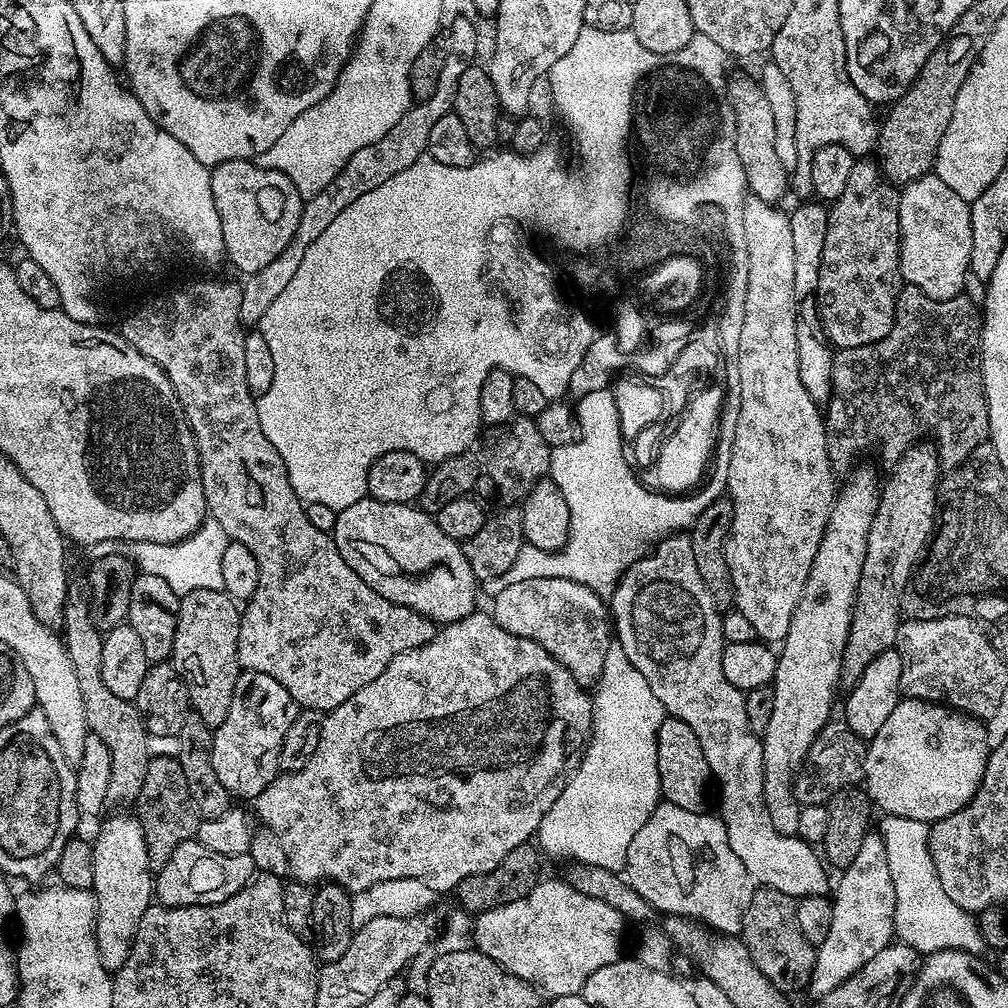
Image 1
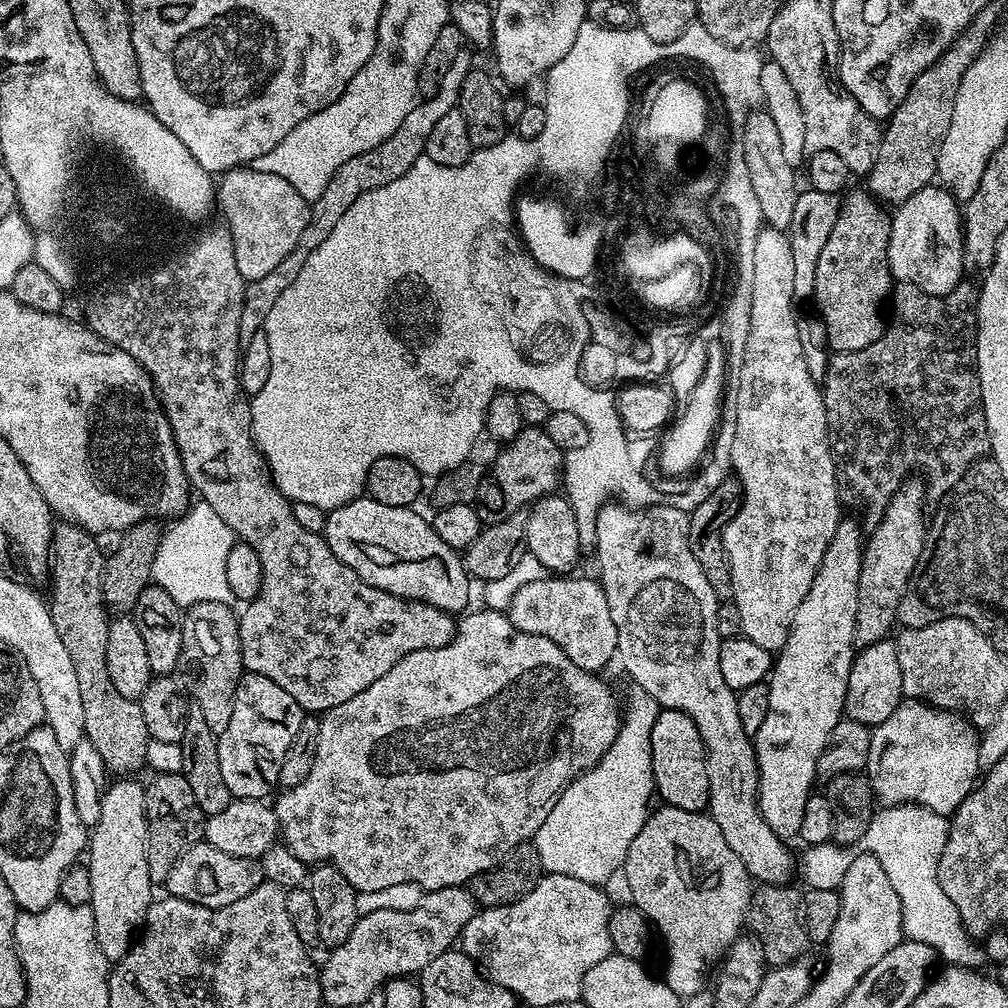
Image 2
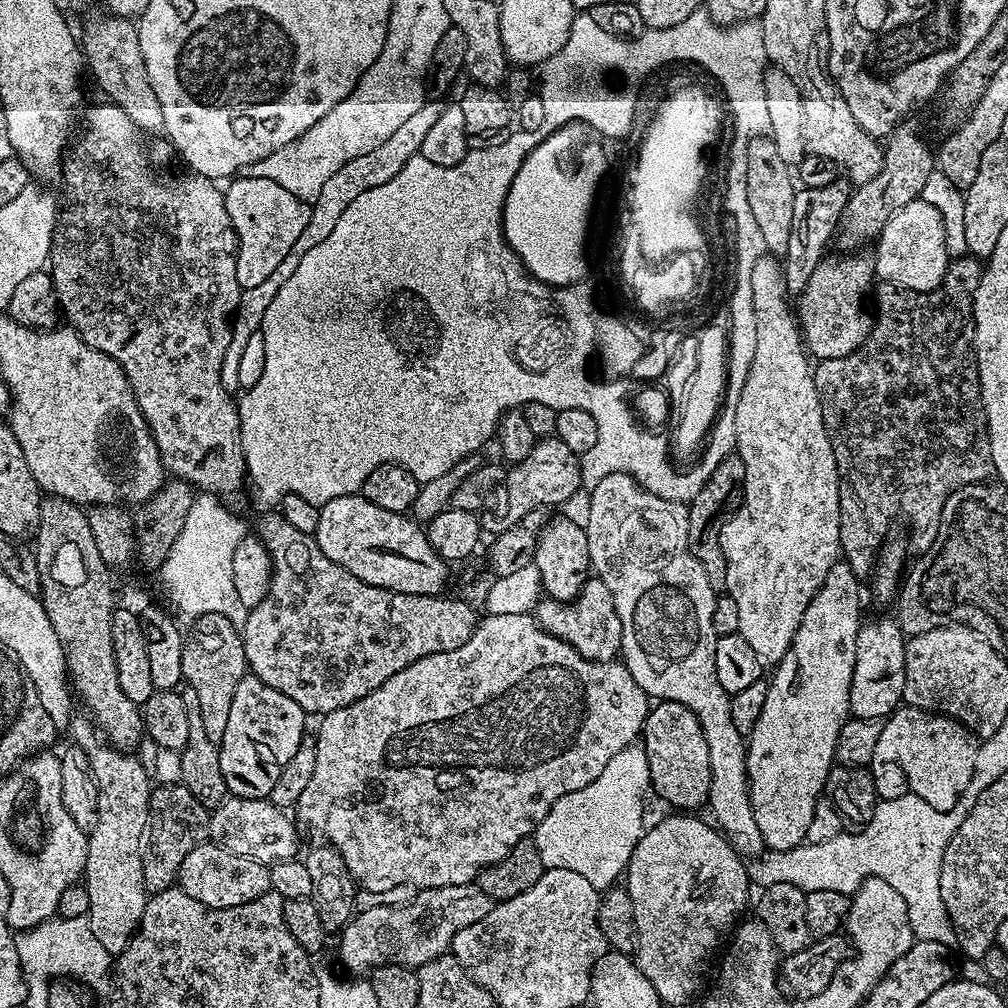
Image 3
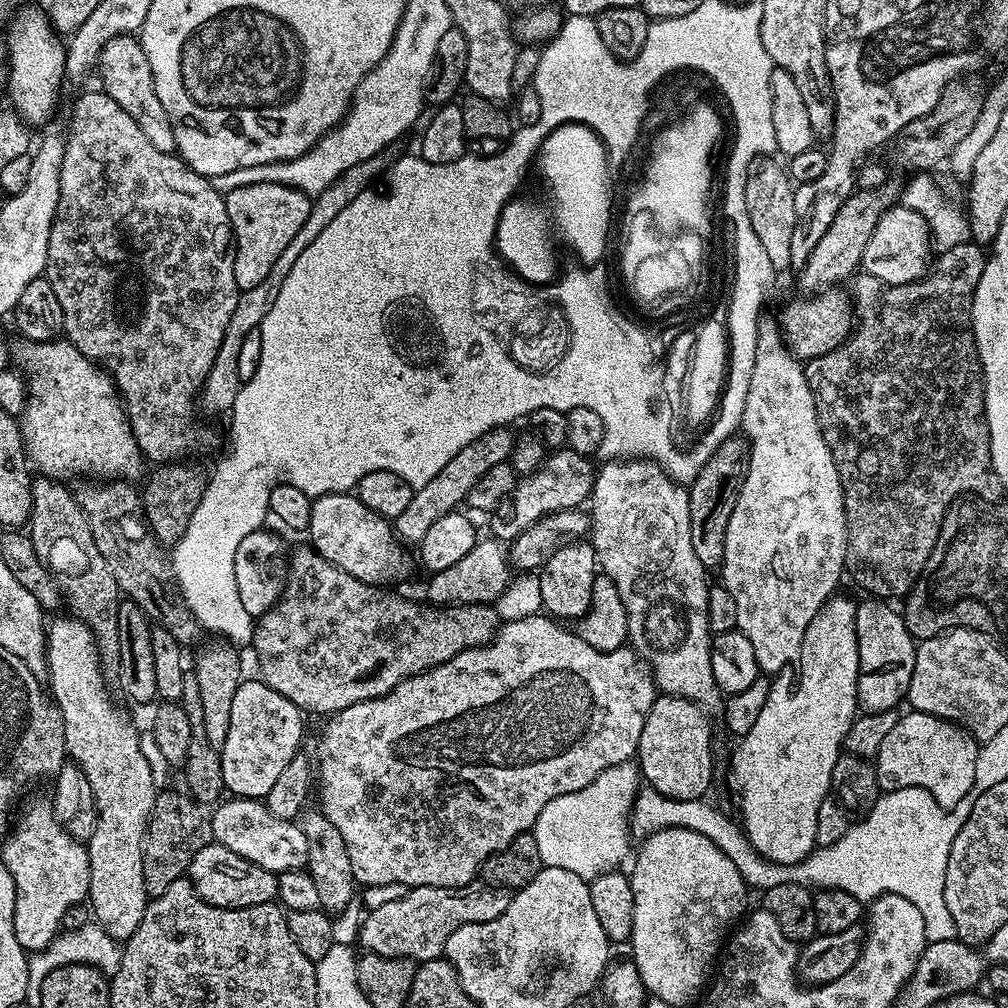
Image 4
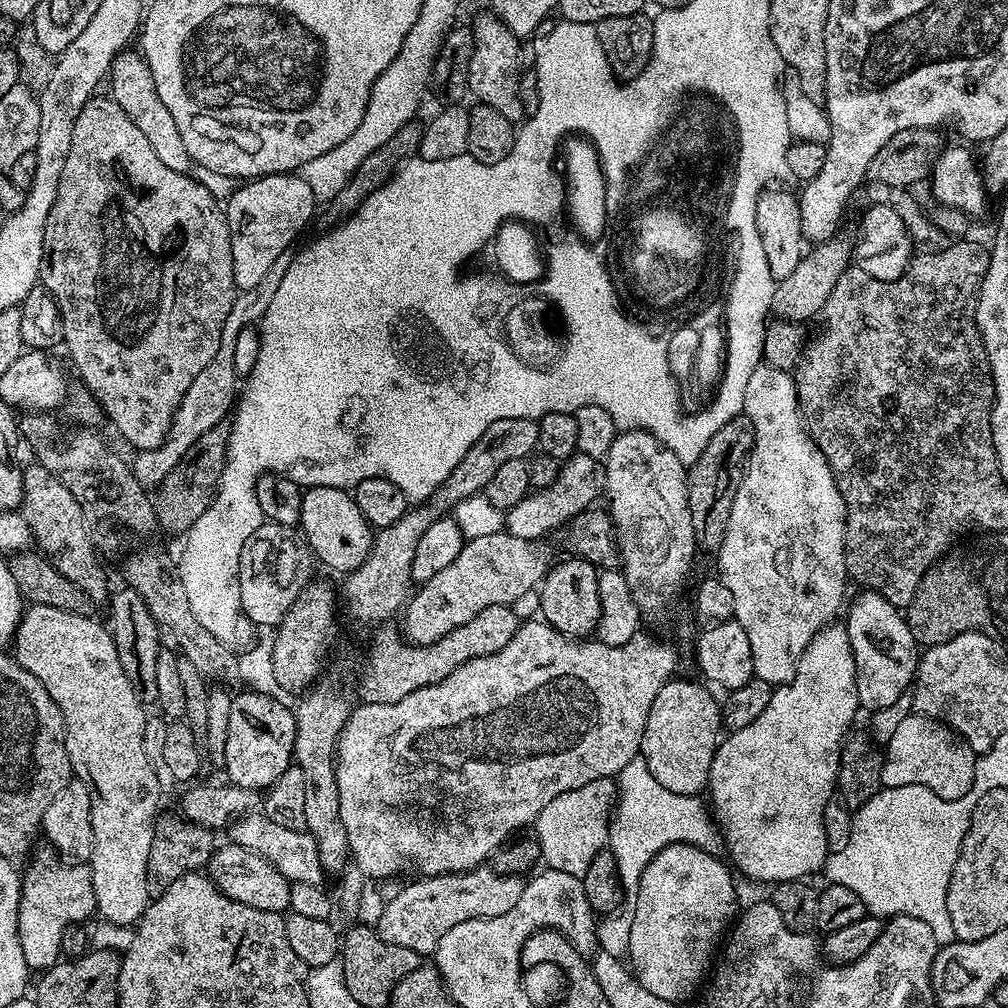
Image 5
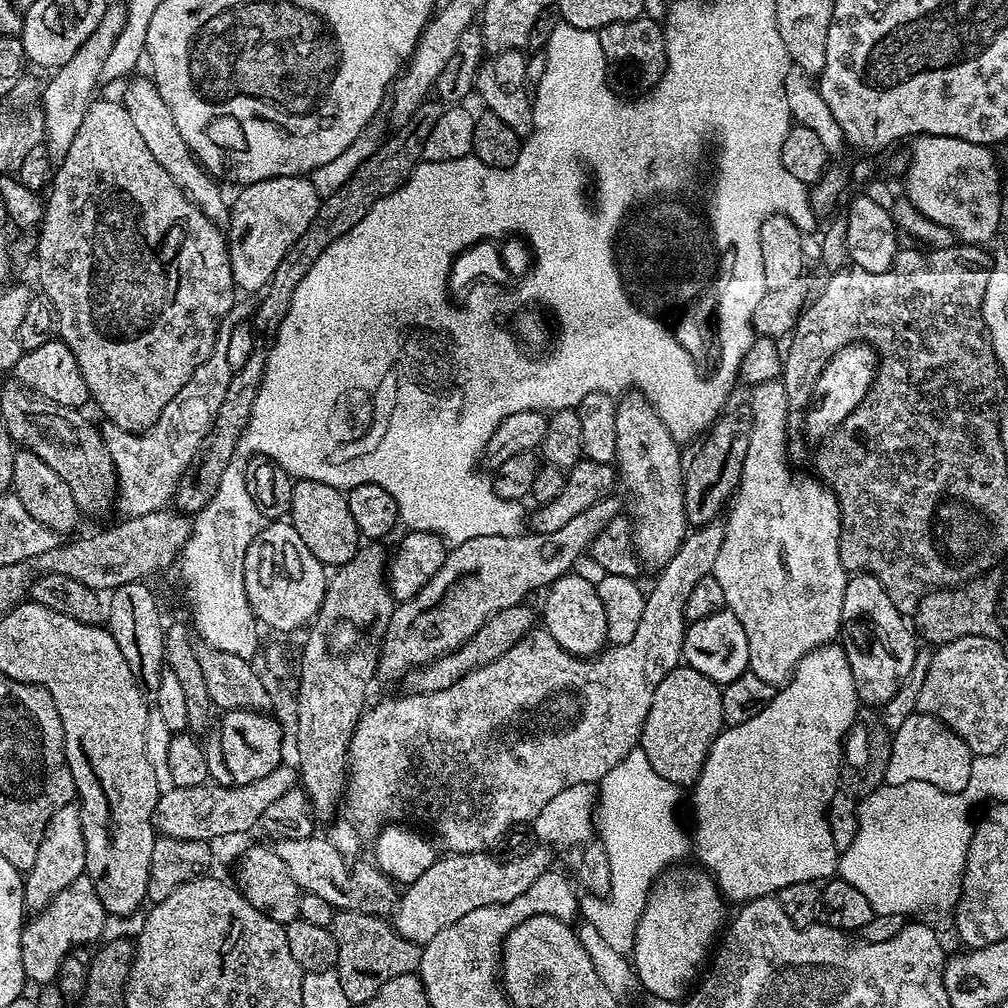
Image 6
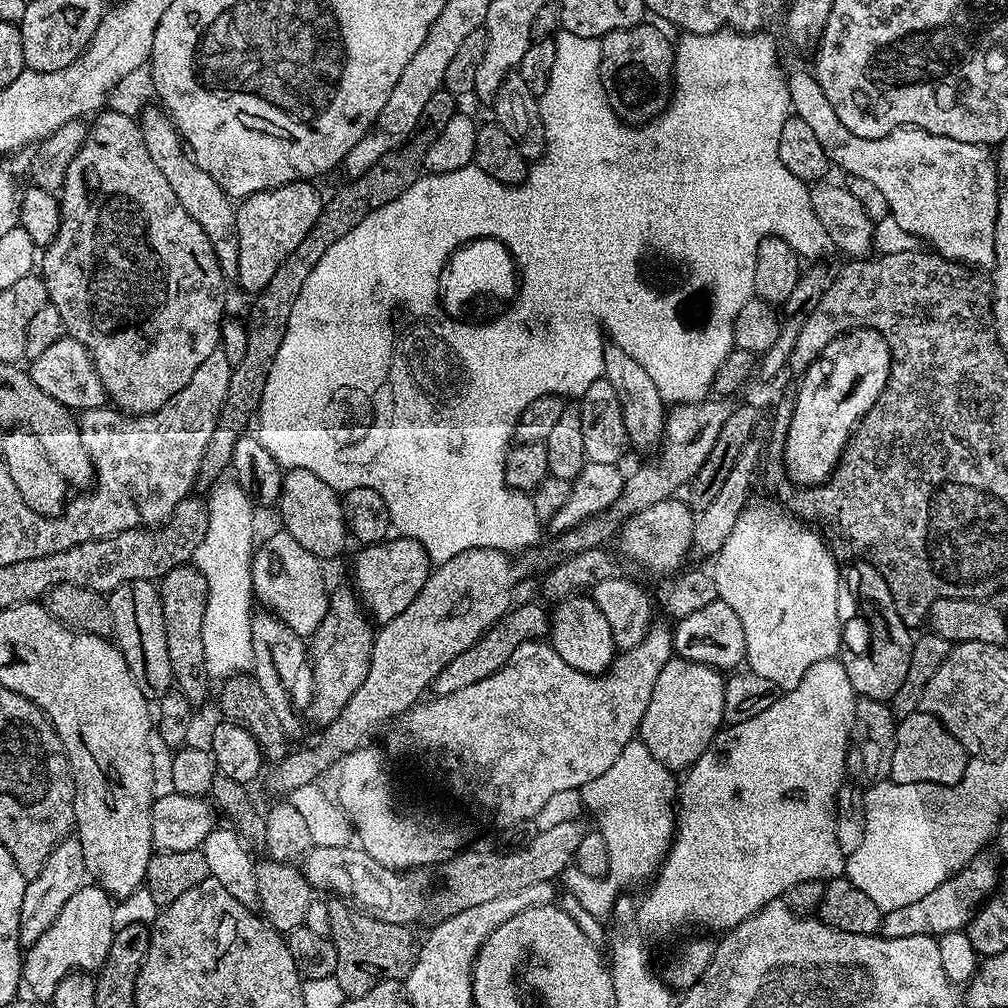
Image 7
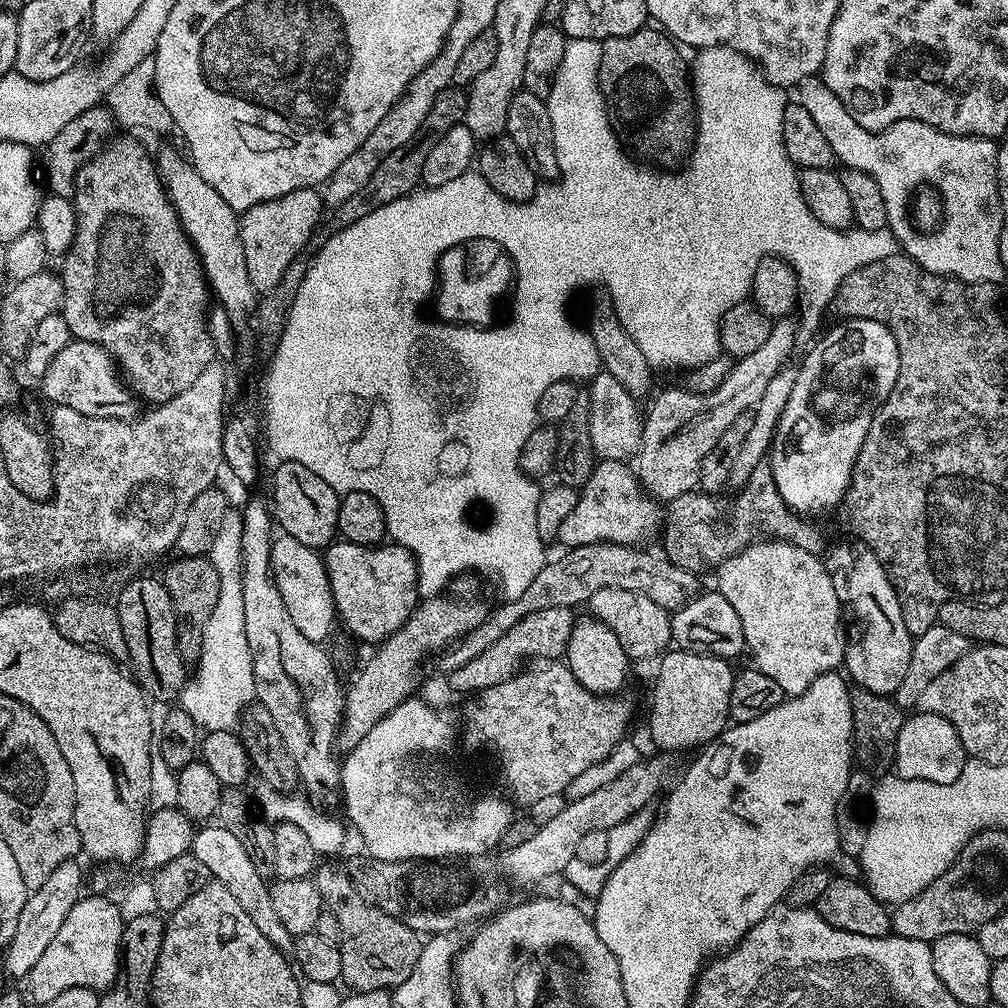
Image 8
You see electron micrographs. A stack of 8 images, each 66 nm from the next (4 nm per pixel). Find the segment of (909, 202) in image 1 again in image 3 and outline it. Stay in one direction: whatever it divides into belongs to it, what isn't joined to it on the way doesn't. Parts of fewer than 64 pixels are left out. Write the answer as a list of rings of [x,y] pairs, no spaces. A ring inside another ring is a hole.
[[[921,198],[902,206],[890,222],[881,230],[880,235],[874,240],[876,252],[874,251],[874,263],[876,275],[885,284],[892,284],[896,288],[905,288],[915,292],[929,292],[934,290],[944,281],[944,276],[949,270],[948,261],[948,232],[944,229],[944,216],[928,201],[928,198]]]

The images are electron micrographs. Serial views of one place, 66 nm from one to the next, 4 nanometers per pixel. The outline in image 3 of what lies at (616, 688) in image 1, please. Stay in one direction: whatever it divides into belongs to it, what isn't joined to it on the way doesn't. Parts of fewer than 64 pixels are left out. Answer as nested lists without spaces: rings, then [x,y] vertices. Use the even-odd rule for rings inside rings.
[[[639,743],[622,750],[622,754],[614,754],[614,758],[606,762],[606,770],[602,770],[590,786],[582,786],[582,790],[558,798],[537,826],[534,839],[545,869],[574,870],[574,874],[582,874],[590,886],[601,890],[613,887],[619,881],[616,879],[625,875],[634,846],[645,831],[644,791],[647,793],[649,788],[650,766]]]

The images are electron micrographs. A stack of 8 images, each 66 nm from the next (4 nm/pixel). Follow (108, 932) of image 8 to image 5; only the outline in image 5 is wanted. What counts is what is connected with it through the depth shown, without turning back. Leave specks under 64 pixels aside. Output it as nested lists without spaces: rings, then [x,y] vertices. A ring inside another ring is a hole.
[[[40,856],[25,871],[20,885],[20,905],[18,906],[18,942],[22,946],[22,958],[26,958],[29,969],[47,970],[61,959],[60,943],[71,924],[80,924],[91,916],[97,915],[94,898],[94,882],[92,869],[84,862],[60,862],[64,864],[48,864],[44,856]]]

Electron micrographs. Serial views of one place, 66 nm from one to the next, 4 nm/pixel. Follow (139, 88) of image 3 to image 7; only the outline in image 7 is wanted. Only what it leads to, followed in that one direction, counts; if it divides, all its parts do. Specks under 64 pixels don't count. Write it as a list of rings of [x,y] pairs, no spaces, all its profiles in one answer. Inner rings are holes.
[[[149,106],[140,113],[138,123],[142,130],[142,138],[146,142],[146,150],[150,150],[150,158],[162,170],[166,182],[170,182],[170,190],[174,190],[182,210],[206,230],[206,238],[214,246],[214,254],[218,258],[218,266],[225,277],[235,277],[238,270],[238,234],[236,233],[236,208],[233,197],[224,193],[222,186],[210,178],[196,165],[185,143],[180,139],[172,117],[160,106]]]

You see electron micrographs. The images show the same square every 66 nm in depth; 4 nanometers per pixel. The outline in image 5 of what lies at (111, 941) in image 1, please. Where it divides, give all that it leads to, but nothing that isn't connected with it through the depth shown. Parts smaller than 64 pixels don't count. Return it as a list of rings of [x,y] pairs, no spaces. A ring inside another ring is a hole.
[[[33,604],[25,607],[24,615],[21,616],[20,624],[14,633],[14,645],[16,644],[14,657],[17,663],[22,665],[30,674],[34,674],[34,678],[38,678],[42,682],[42,686],[46,686],[50,698],[54,698],[54,702],[62,710],[64,733],[66,734],[66,754],[70,758],[70,766],[75,779],[81,780],[90,790],[92,829],[94,830],[94,846],[92,847],[90,867],[92,869],[92,881],[94,882],[96,911],[107,923],[132,926],[143,916],[150,903],[148,895],[148,859],[150,858],[152,830],[158,819],[156,807],[162,801],[162,795],[159,790],[157,775],[149,759],[146,758],[145,747],[143,746],[143,730],[146,721],[146,713],[144,714],[145,705],[138,698],[134,686],[130,686],[130,678],[126,678],[126,670],[122,670],[122,662],[118,658],[118,646],[114,646],[114,638],[111,631],[105,625],[103,628],[94,617],[95,615],[92,614],[83,616],[82,614],[74,614],[70,610],[57,610],[55,606]]]

